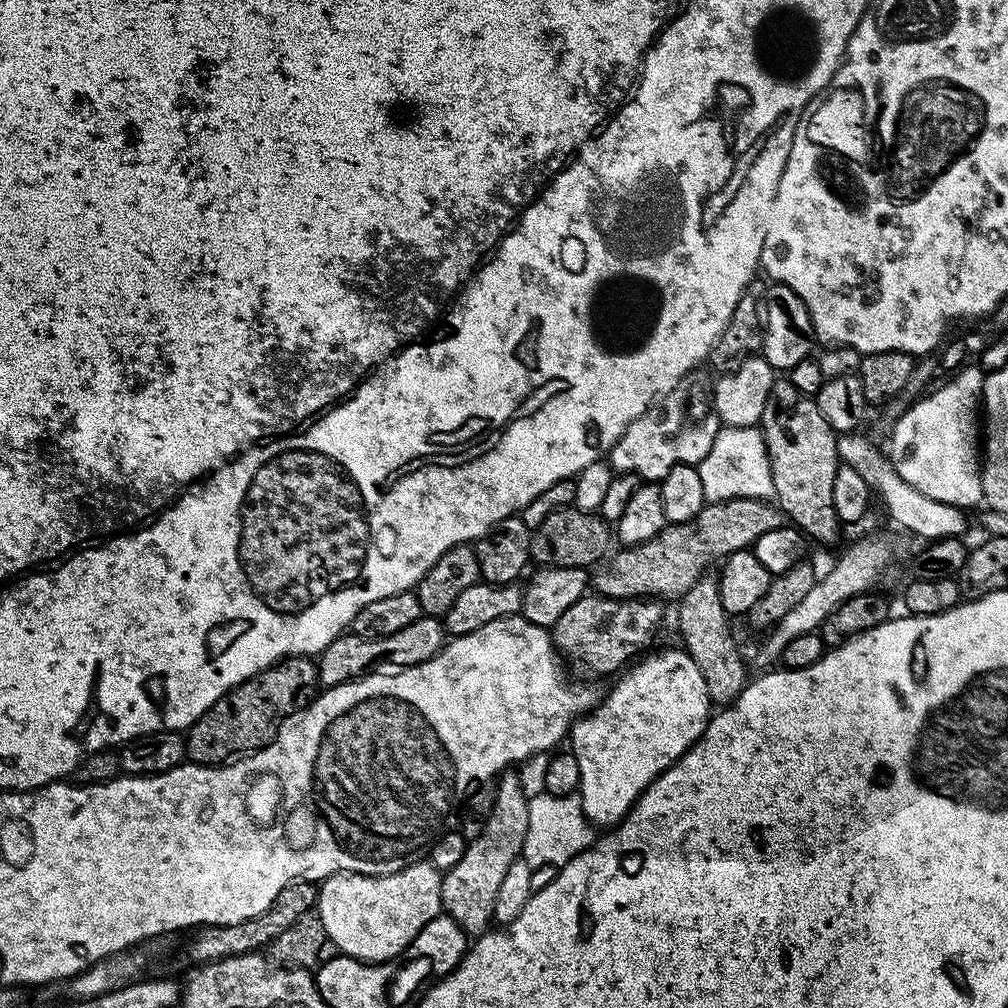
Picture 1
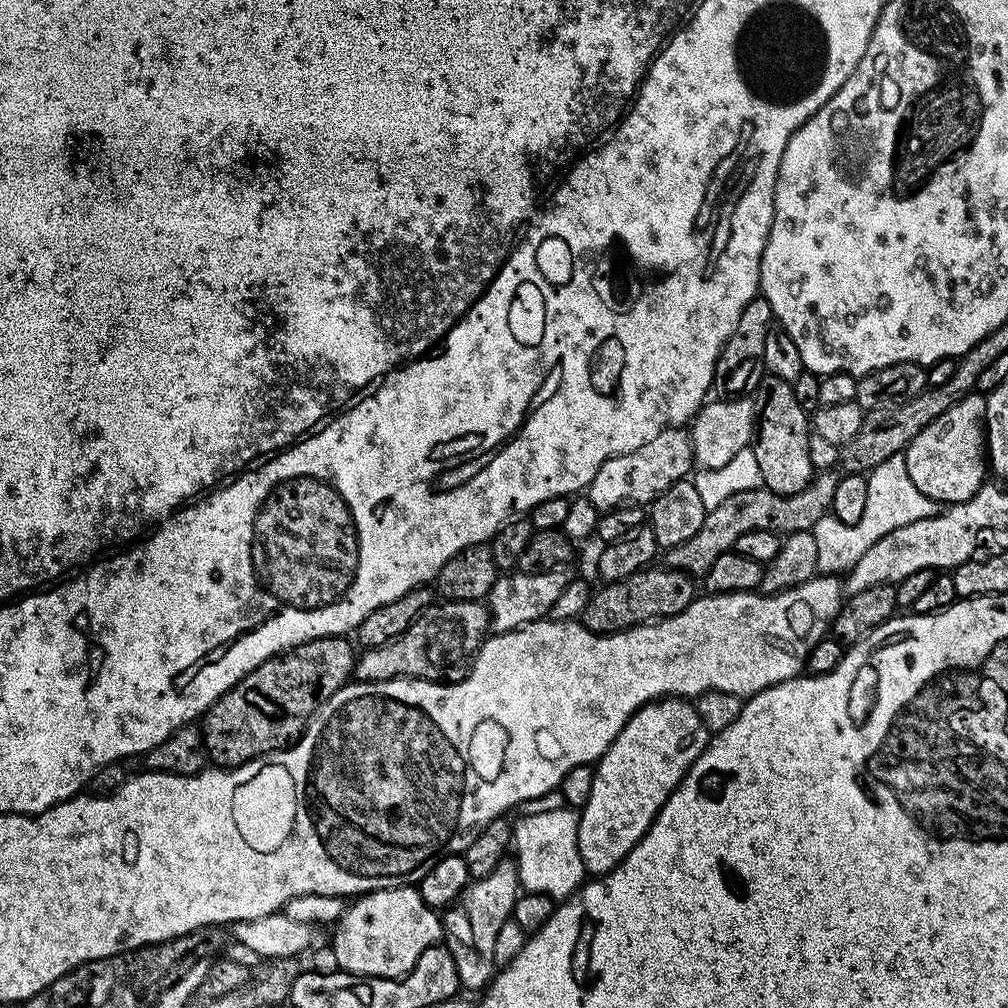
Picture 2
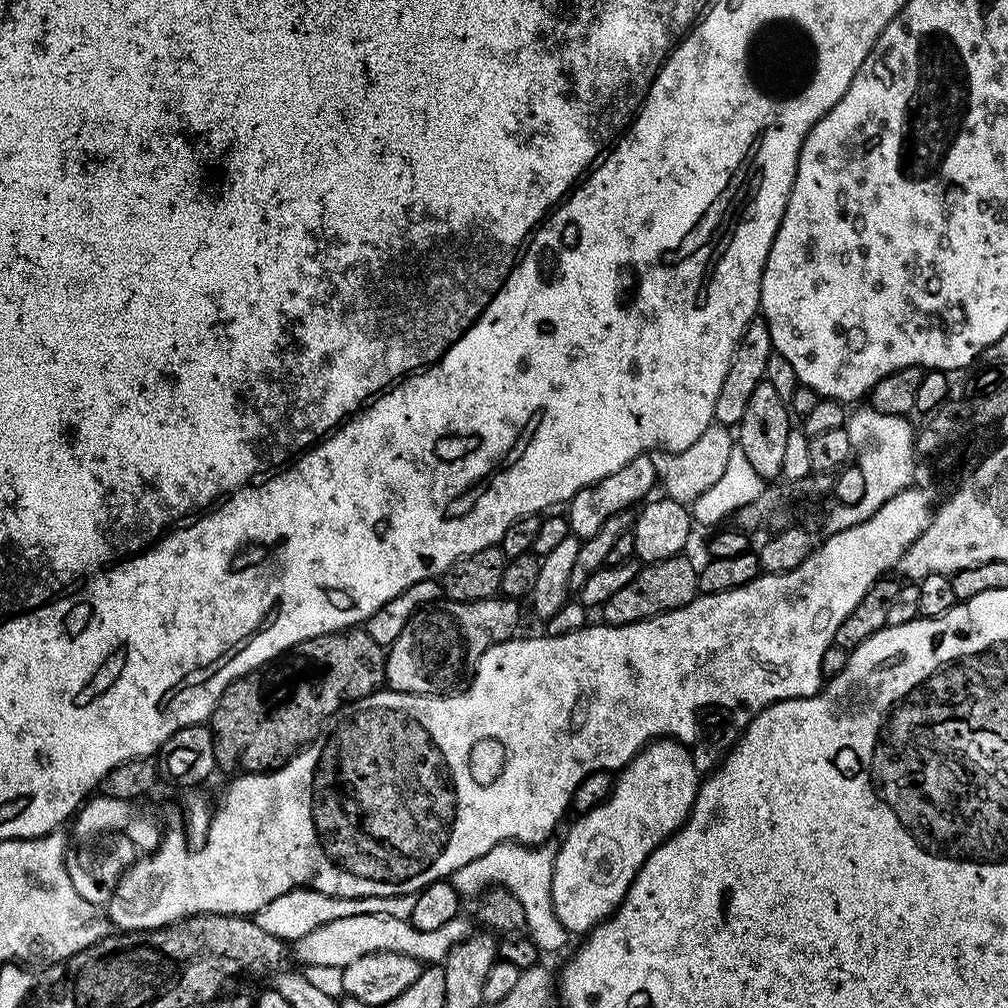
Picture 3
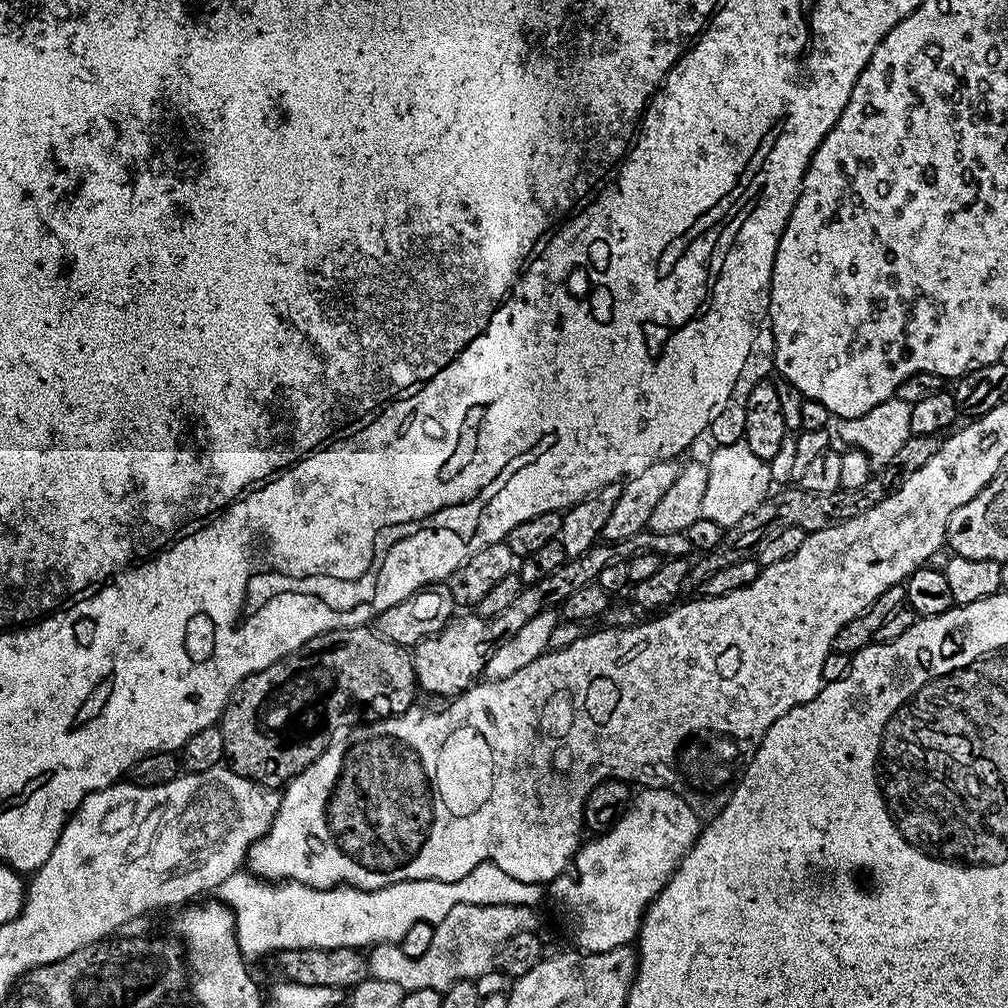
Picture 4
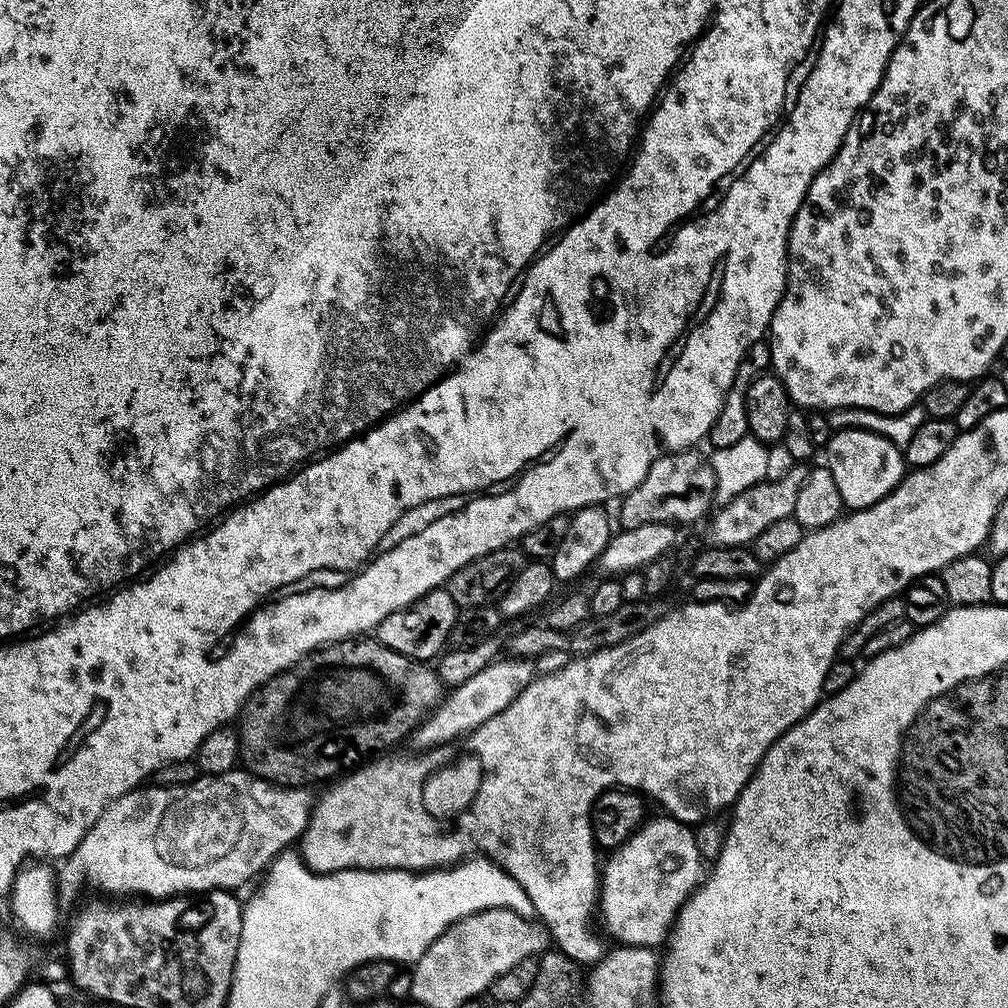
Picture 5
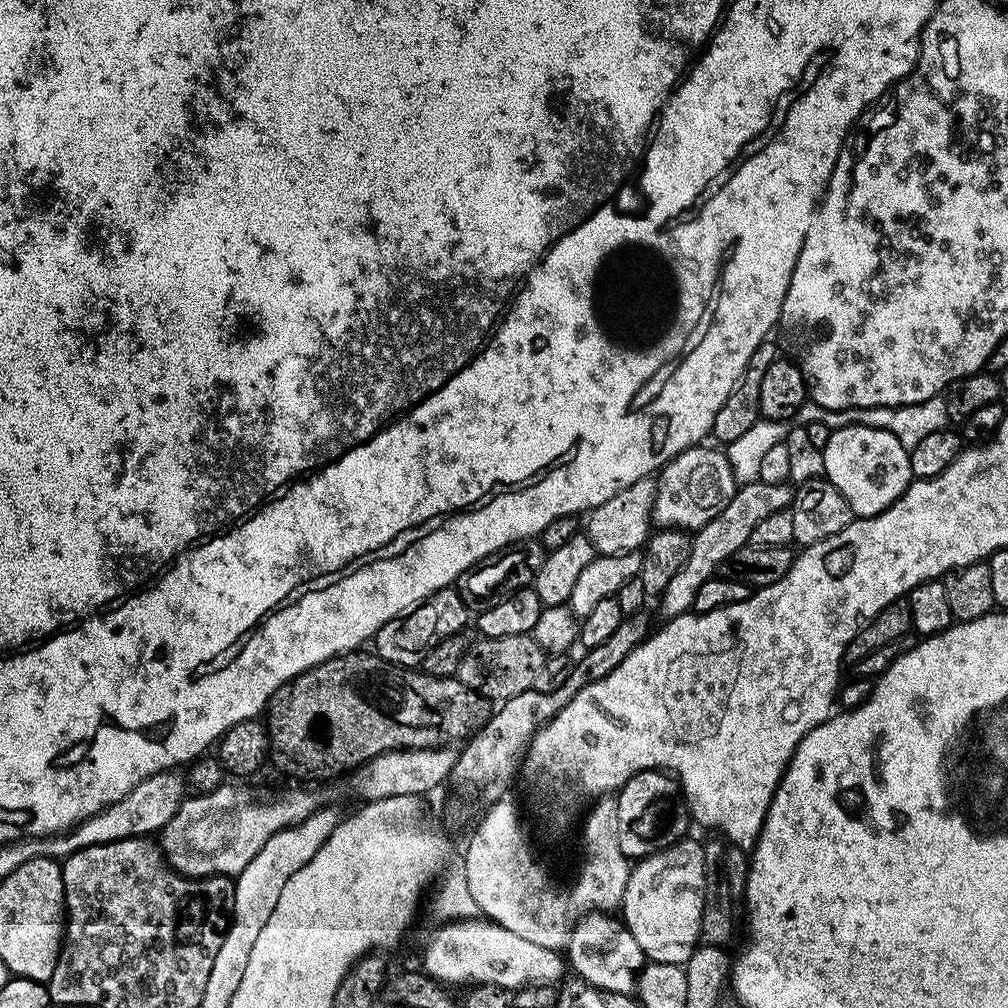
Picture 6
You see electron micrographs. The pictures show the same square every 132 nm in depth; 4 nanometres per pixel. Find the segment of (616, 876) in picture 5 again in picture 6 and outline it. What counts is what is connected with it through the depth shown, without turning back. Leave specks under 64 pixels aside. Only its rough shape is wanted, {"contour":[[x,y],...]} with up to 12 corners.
{"contour":[[704,845],[631,865],[622,922],[654,964],[684,966],[702,922]]}

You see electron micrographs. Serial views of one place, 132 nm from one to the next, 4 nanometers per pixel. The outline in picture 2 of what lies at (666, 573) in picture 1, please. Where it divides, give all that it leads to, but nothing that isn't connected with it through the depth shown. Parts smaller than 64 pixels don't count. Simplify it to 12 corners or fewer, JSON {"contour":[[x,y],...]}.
{"contour":[[820,470],[798,494],[763,486],[708,509],[694,538],[663,553],[703,578],[751,531],[811,532],[840,479]]}

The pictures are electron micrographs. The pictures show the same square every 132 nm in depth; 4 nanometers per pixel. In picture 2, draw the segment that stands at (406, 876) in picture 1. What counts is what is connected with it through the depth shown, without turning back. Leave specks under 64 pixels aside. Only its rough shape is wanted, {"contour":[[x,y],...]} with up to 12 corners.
{"contour":[[419,887],[380,888],[335,921],[335,967],[398,980],[444,925]]}

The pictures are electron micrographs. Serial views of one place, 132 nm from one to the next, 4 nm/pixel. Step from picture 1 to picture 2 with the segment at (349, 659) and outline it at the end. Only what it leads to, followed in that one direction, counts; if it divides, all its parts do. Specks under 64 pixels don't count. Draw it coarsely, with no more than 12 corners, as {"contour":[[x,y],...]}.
{"contour":[[434,602],[354,676],[463,680],[489,635],[483,603]]}

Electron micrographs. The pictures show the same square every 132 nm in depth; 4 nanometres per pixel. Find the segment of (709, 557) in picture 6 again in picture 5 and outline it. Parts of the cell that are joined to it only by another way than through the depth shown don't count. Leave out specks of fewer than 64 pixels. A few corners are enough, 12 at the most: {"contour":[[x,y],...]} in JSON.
{"contour":[[807,465],[766,478],[721,505],[715,546],[743,548],[791,516]]}

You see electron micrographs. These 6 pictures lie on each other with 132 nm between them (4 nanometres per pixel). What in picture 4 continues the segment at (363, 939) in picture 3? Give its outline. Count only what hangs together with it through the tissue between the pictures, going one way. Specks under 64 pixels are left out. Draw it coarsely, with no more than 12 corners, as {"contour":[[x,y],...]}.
{"contour":[[458,903],[424,954],[383,942],[371,979],[443,992],[491,967],[501,943],[539,929],[519,904]]}

